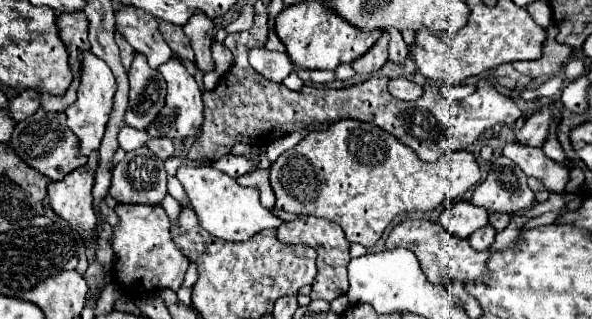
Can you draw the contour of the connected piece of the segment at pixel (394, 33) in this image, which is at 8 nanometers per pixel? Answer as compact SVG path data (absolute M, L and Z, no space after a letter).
M386 30L386 32L390 34L390 60L402 64L404 58L408 56L408 48L402 38L402 32L398 32L398 30Z

